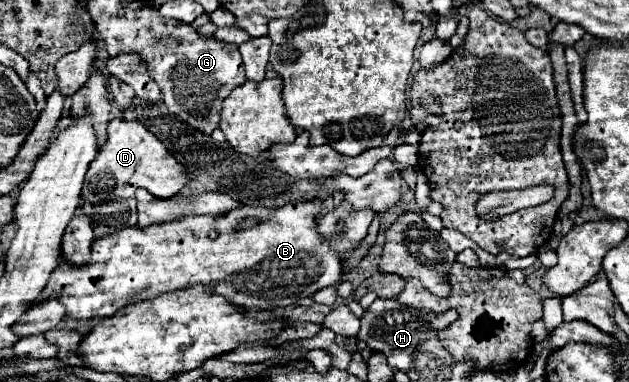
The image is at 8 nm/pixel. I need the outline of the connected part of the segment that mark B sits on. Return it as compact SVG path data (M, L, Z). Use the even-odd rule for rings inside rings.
M313 199L313 201L293 201L275 209L243 207L217 217L189 215L177 221L151 225L145 231L139 227L125 227L119 233L93 241L89 265L71 267L63 259L59 259L59 267L53 271L47 291L43 291L43 297L51 295L51 291L59 291L59 295L63 295L67 315L75 319L111 317L131 303L155 299L163 293L193 287L197 283L211 285L211 289L217 295L223 295L231 299L231 303L239 303L241 307L255 307L255 309L289 307L301 297L311 297L323 287L337 285L341 275L345 273L343 267L345 257L333 251L317 231L317 215L321 213L321 209L323 203L319 199ZM245 219L259 219L259 223L247 229L239 229L239 223ZM209 231L217 231L219 237L211 239Z

